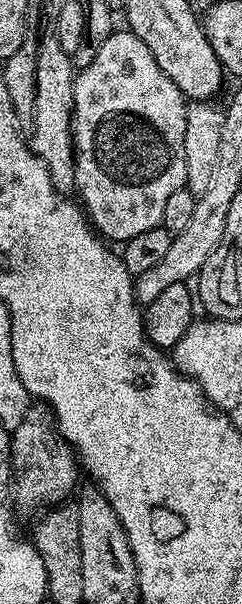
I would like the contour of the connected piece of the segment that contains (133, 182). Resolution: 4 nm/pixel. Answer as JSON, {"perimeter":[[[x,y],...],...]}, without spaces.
{"perimeter":[[[128,29],[114,30],[113,35],[107,37],[107,41],[103,41],[99,53],[95,53],[91,65],[82,67],[76,72],[73,80],[73,145],[75,148],[73,164],[77,178],[75,191],[76,194],[81,194],[82,201],[80,200],[80,202],[83,204],[83,210],[98,235],[106,240],[114,239],[117,245],[121,245],[126,239],[139,237],[139,233],[147,233],[147,229],[161,226],[163,209],[167,206],[171,193],[175,193],[175,189],[184,187],[187,177],[187,161],[183,153],[183,133],[187,133],[186,106],[185,96],[177,88],[175,81],[171,81],[171,77],[167,77],[167,73],[163,73],[163,69],[159,69],[155,57],[151,57],[151,49],[147,49],[147,45],[143,45],[143,41],[139,41],[139,37],[135,37]]]}

